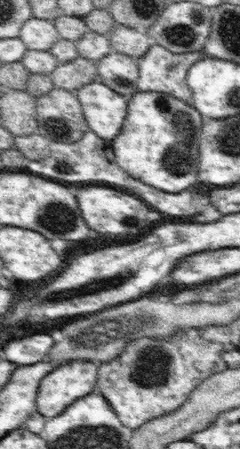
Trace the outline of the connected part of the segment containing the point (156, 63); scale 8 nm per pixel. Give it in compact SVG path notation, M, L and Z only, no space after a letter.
M153 44L142 57L135 58L138 69L136 88L171 93L171 96L188 102L190 89L186 74L192 65L204 58L200 51L175 54Z

